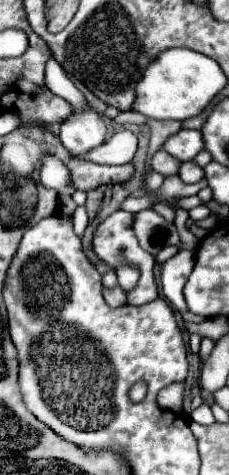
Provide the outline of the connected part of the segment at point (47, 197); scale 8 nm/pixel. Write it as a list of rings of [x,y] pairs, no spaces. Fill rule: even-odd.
[[[34,169],[30,177],[36,177],[36,187],[38,187],[38,205],[36,205],[34,219],[40,221],[44,217],[50,217],[50,215],[58,213],[58,197],[56,197],[56,191],[50,191],[50,189],[44,189],[42,187],[42,183],[38,181],[38,169]]]

